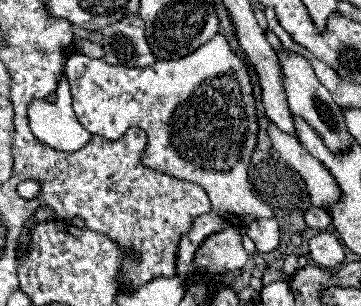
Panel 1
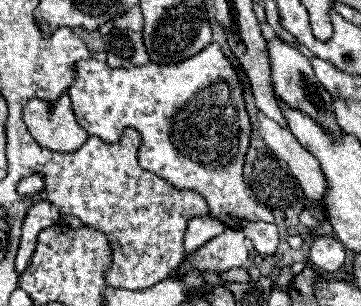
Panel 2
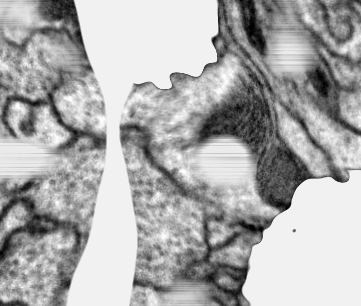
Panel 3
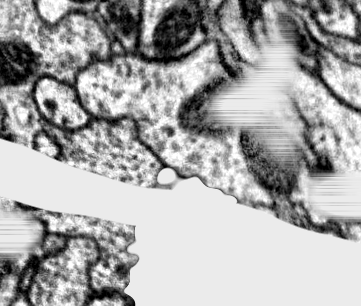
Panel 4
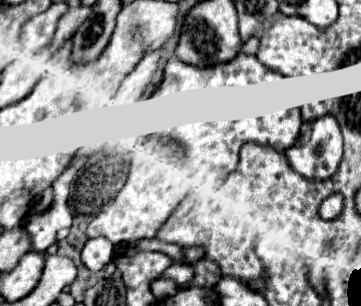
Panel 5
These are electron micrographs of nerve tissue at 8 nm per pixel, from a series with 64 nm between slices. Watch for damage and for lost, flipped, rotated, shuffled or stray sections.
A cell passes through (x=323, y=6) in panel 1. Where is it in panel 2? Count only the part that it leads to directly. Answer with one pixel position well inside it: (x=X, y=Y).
(x=318, y=2)

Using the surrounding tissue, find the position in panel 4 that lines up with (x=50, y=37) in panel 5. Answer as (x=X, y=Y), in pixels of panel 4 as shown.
(x=324, y=21)

